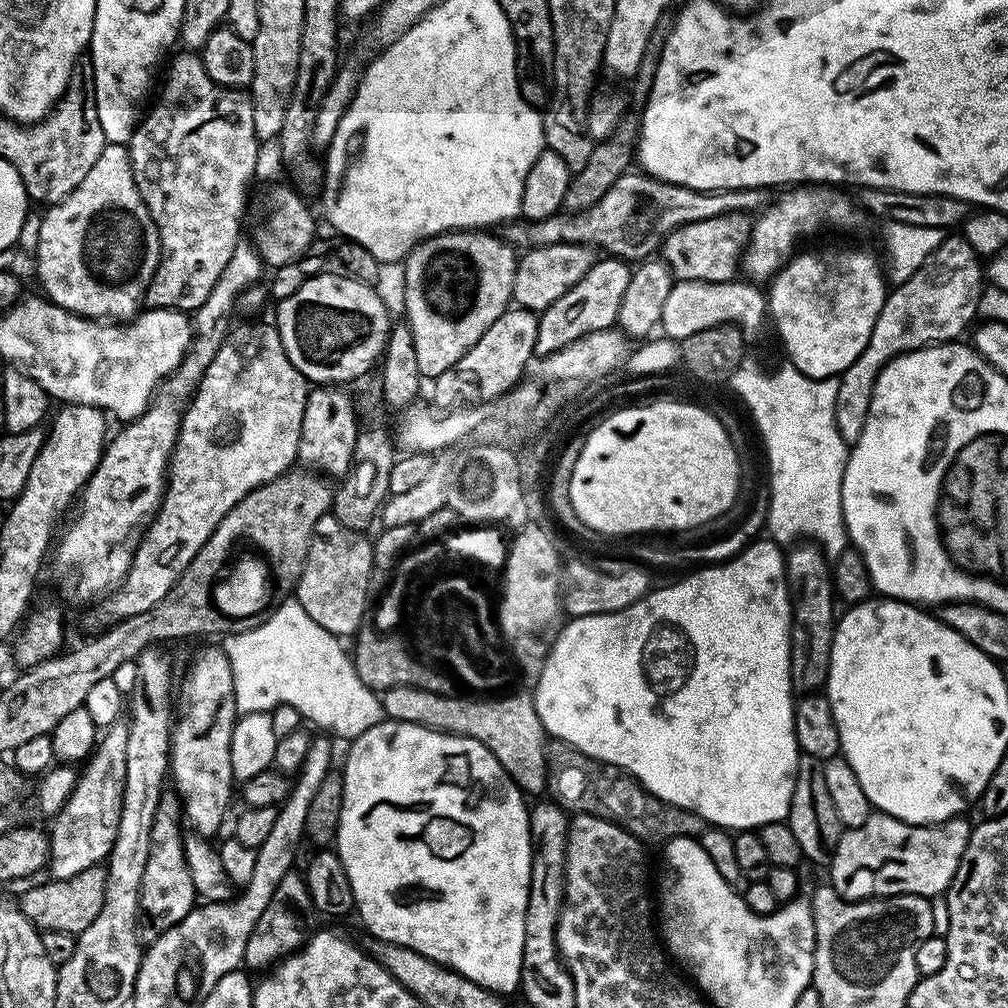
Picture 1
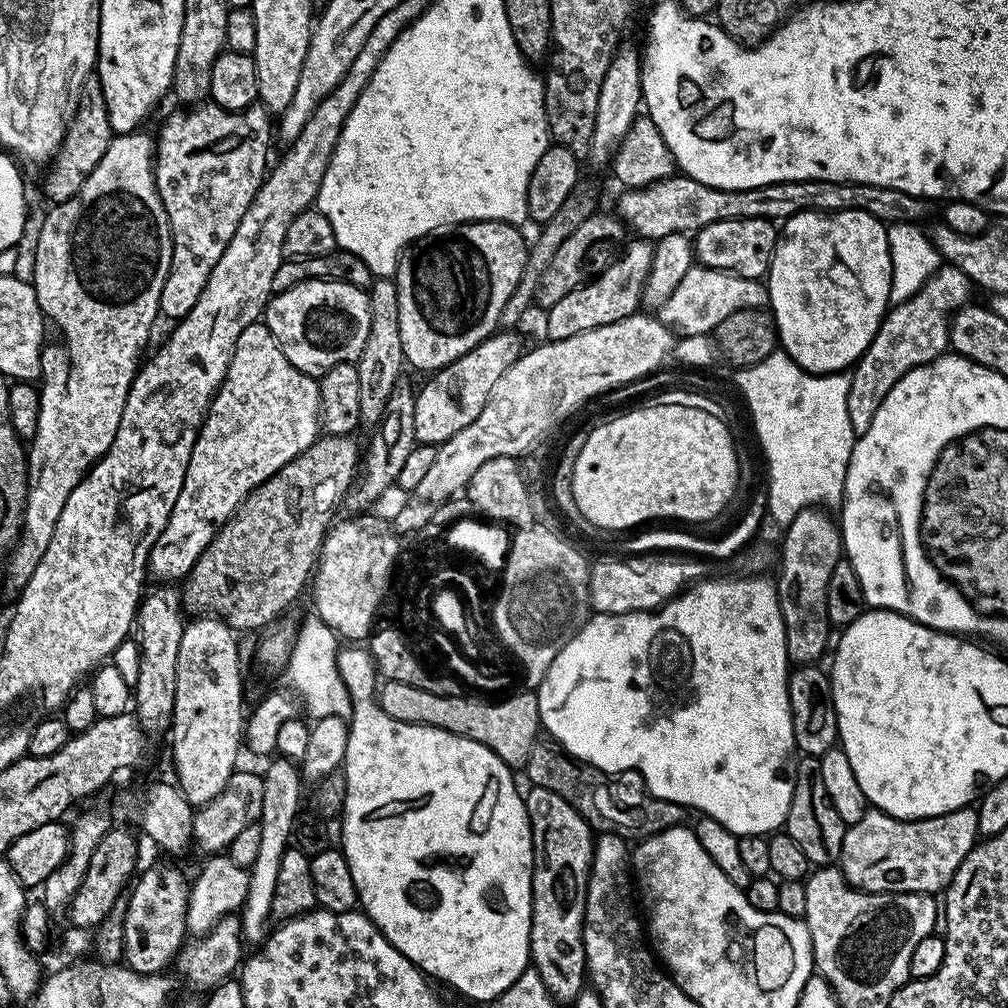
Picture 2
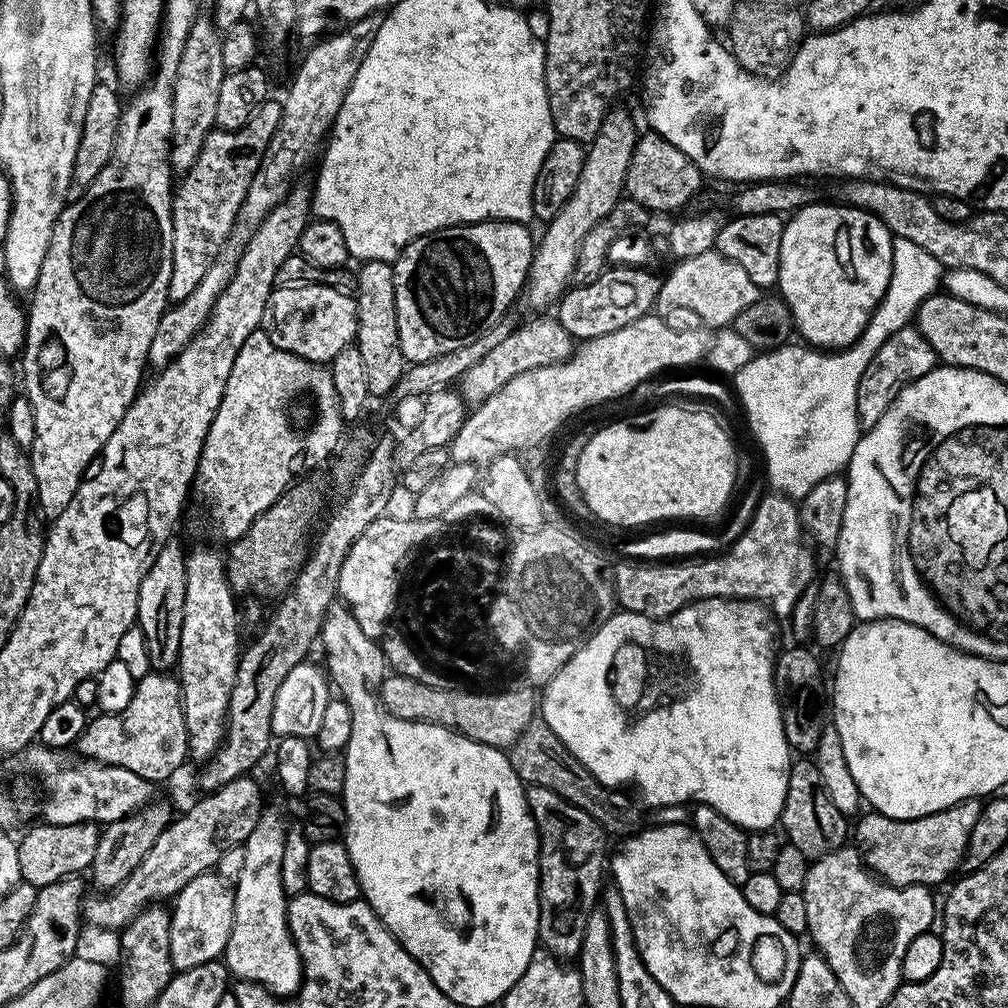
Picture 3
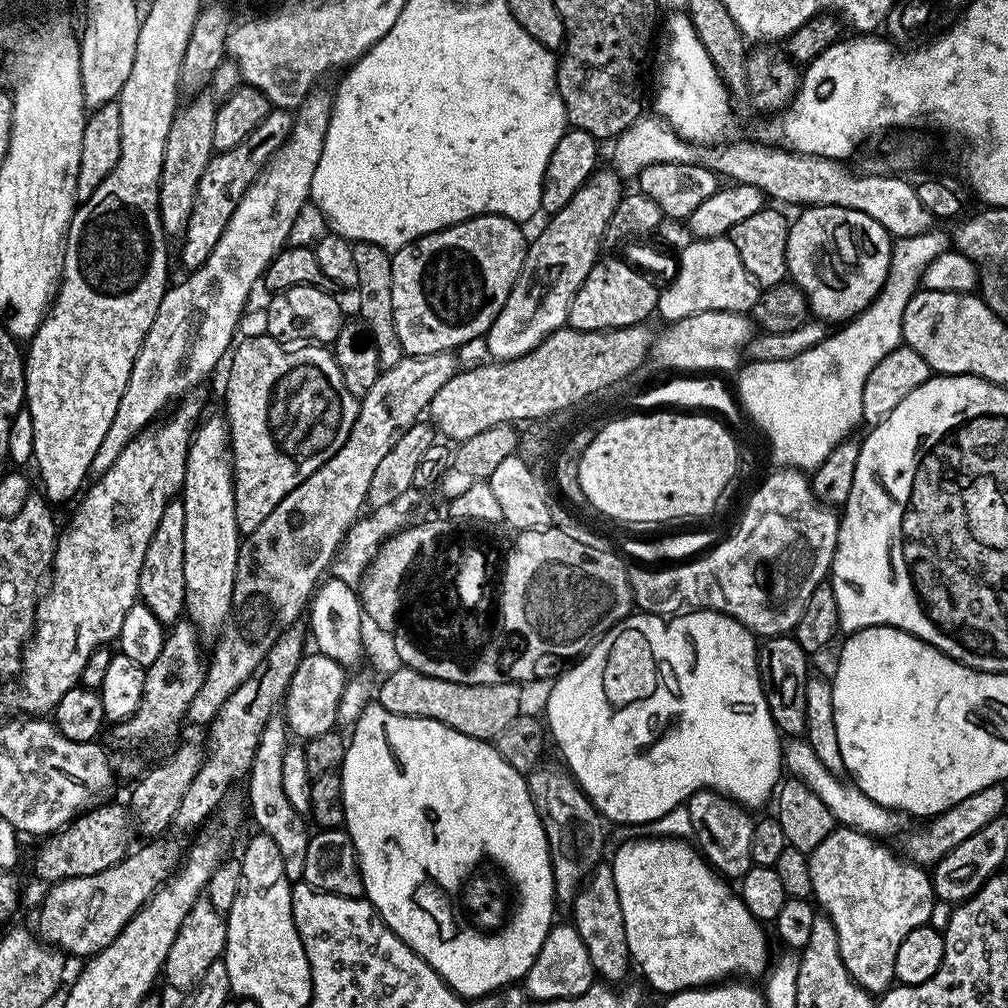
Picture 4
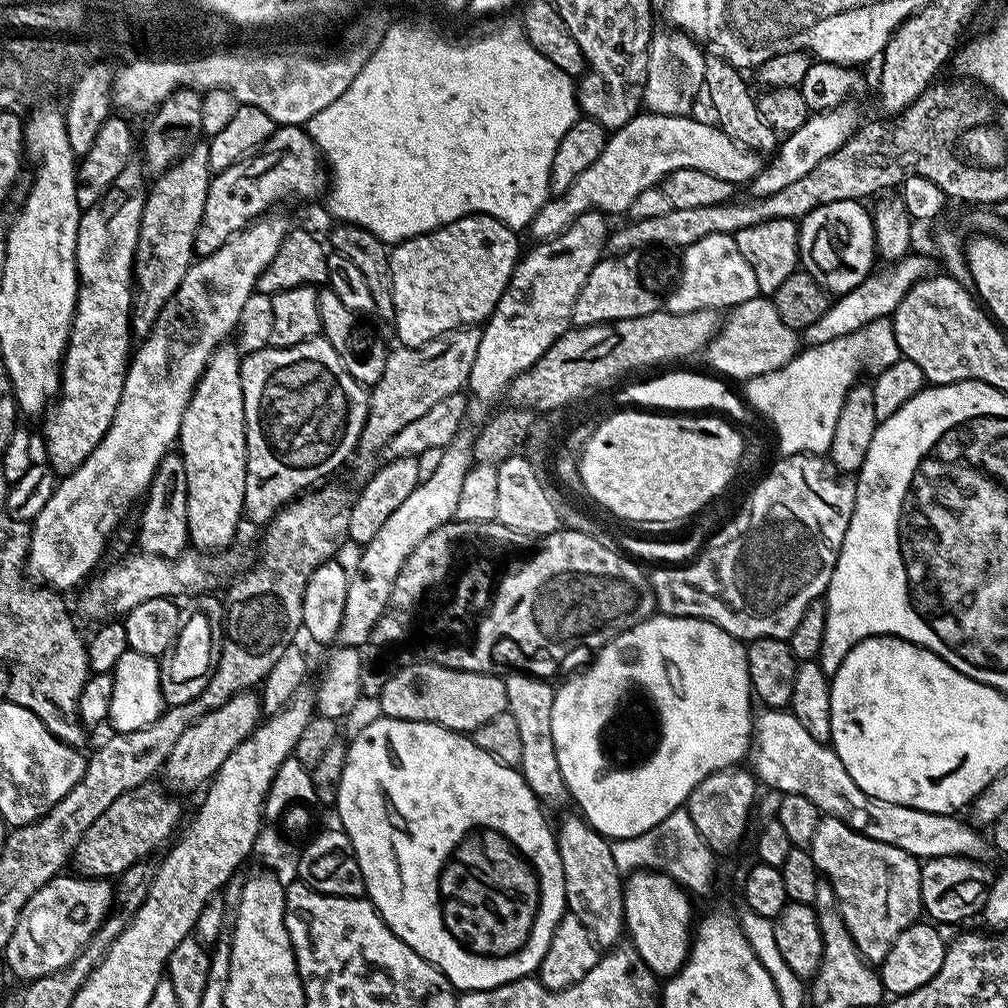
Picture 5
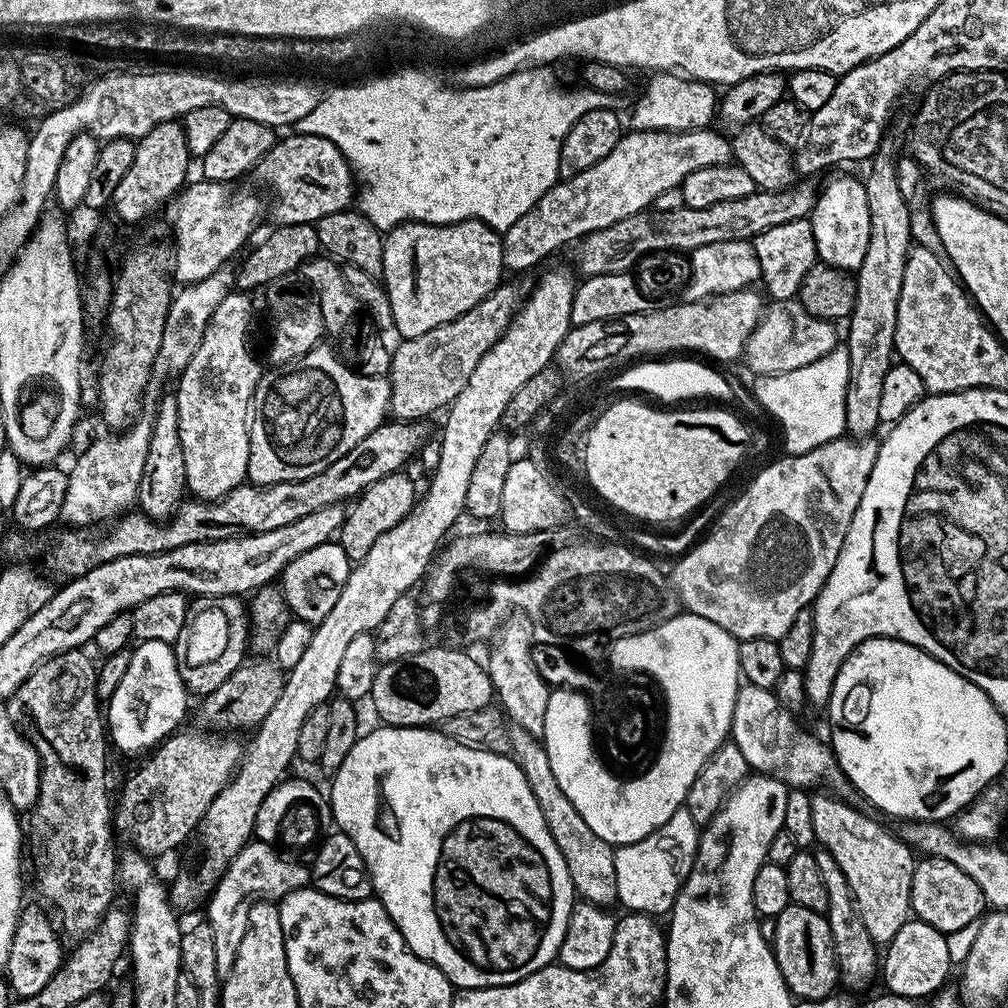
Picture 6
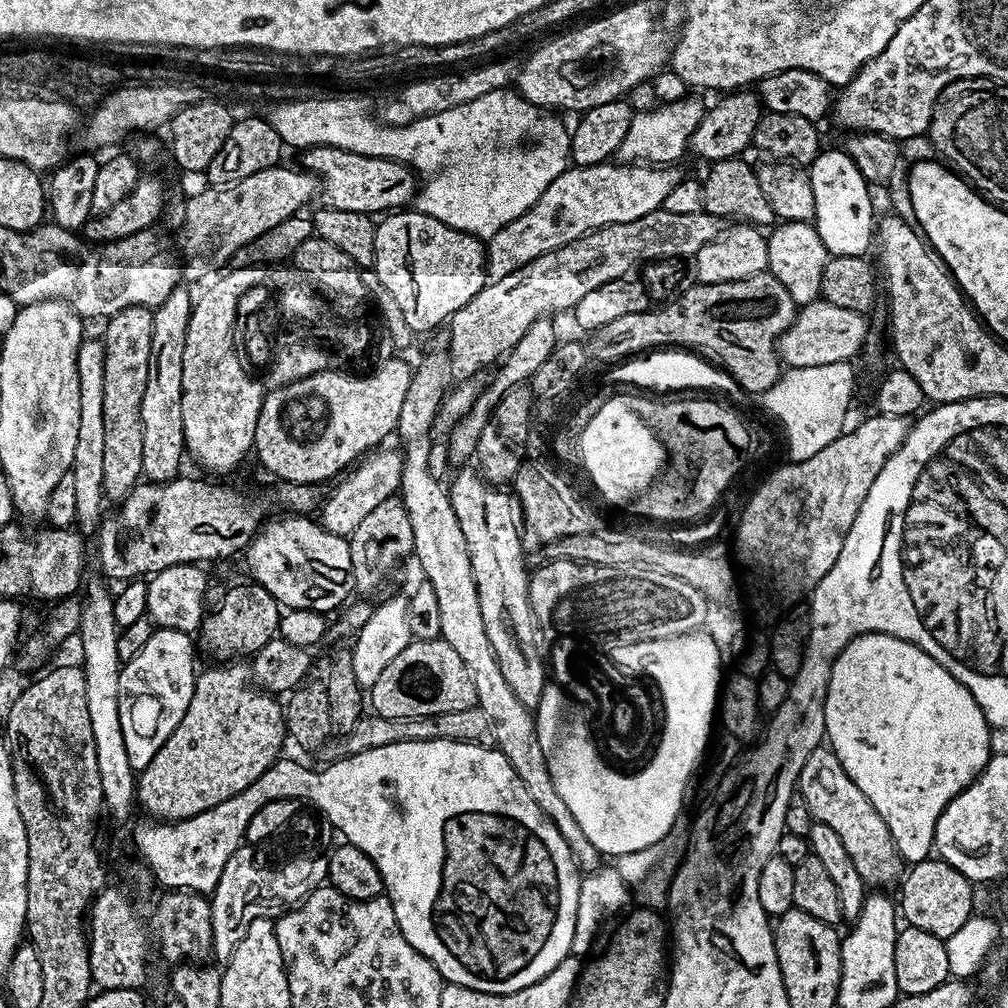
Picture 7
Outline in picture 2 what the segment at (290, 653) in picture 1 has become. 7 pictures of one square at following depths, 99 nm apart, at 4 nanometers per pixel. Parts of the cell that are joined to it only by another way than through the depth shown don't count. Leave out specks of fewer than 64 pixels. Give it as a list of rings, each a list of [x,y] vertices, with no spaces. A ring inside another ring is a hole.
[[[310,616],[299,625],[296,642],[286,669],[291,689],[306,704],[311,719],[342,717],[349,719],[352,714],[352,692],[349,692],[343,673],[337,668],[337,654],[340,640],[336,633],[317,616]]]

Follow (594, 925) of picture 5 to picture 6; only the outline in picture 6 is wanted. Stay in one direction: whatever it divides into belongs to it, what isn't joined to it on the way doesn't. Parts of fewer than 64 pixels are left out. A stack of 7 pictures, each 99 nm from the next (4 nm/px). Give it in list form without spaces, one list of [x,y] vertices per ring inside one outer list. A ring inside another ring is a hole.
[[[515,726],[508,729],[508,747],[516,765],[522,770],[534,798],[538,802],[538,810],[542,810],[542,818],[546,818],[546,826],[558,846],[562,850],[562,858],[566,858],[566,870],[570,870],[570,882],[575,895],[581,901],[601,906],[612,906],[617,903],[616,883],[614,882],[614,848],[606,843],[590,826],[586,826],[582,814],[574,810],[574,802],[566,798],[562,786],[558,786],[558,778],[554,778],[554,770],[550,766],[550,758],[546,754],[543,743],[531,736],[526,730]]]

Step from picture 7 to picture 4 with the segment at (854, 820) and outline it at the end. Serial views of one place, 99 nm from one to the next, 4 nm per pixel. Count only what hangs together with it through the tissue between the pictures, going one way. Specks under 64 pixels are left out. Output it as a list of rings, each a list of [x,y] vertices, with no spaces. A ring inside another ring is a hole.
[[[837,826],[829,836],[822,838],[822,842],[818,842],[813,852],[808,853],[815,903],[834,924],[838,950],[846,970],[852,975],[852,981],[865,988],[869,994],[883,994],[893,987],[896,980],[894,954],[898,954],[898,946],[902,946],[902,938],[906,938],[910,930],[923,928],[929,923],[934,903],[931,875],[919,864],[904,858],[899,860],[890,849],[883,848],[880,844],[883,843],[879,839],[868,836],[865,832]]]

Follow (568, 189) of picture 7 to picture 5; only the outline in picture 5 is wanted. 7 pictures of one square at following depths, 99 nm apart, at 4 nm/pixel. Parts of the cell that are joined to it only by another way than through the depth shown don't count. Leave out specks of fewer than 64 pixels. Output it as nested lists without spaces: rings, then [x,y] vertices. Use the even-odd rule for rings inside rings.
[[[645,111],[637,114],[626,126],[615,129],[609,135],[598,162],[578,174],[574,186],[566,194],[552,196],[534,214],[530,225],[532,240],[539,242],[562,234],[578,218],[587,212],[627,213],[638,194],[647,188],[655,188],[665,176],[674,170],[706,170],[714,178],[722,178],[733,186],[747,185],[761,172],[762,161],[757,153],[749,152],[735,144],[715,123],[695,120],[695,115],[667,116]]]

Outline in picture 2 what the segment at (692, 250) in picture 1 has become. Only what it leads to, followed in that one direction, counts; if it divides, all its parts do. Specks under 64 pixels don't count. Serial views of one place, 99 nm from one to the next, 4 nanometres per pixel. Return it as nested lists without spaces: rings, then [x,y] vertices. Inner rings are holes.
[[[742,218],[726,222],[710,222],[694,236],[694,256],[705,268],[732,272],[735,276],[763,281],[772,265],[778,228],[773,221],[762,218]]]

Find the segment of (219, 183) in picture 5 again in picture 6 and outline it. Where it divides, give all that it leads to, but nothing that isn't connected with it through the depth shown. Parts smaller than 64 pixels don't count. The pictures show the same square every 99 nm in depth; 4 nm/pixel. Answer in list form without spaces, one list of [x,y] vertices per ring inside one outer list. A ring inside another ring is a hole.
[[[300,132],[277,139],[254,169],[254,177],[272,195],[272,216],[286,226],[316,224],[326,214],[347,212],[358,196],[358,181],[352,165],[330,138]]]

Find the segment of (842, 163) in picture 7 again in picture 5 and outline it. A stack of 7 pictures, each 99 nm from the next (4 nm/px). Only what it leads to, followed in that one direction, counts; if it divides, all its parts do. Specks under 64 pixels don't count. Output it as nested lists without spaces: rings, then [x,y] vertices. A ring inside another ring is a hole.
[[[859,200],[819,204],[811,214],[799,221],[799,267],[813,276],[829,294],[854,290],[874,271],[878,260],[874,226],[869,209],[864,207]]]

